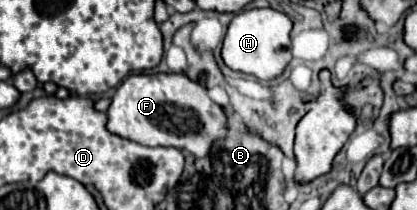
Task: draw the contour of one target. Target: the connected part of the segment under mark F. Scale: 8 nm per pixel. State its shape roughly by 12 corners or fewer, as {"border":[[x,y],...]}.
{"border":[[129,75],[107,129],[149,147],[209,153],[227,115],[205,85]]}

